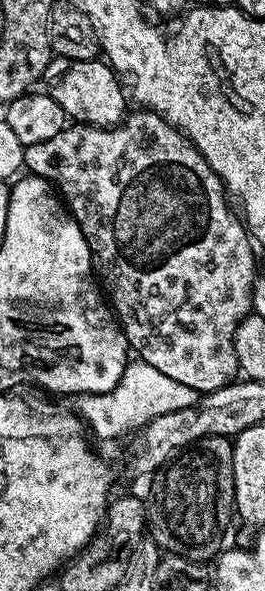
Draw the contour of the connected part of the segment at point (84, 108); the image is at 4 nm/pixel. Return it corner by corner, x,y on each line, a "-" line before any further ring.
54,57
46,68
44,89
52,99
56,99
56,103
60,103
60,107
64,107
67,118
83,125
108,129
120,124
128,113
128,97
123,82
119,74
102,59
73,61
67,57

